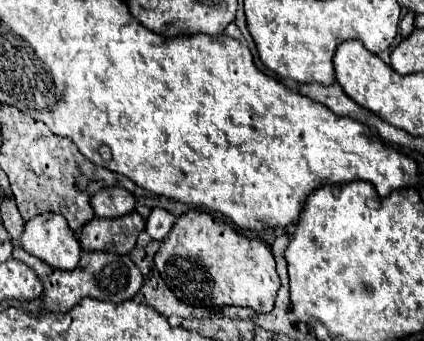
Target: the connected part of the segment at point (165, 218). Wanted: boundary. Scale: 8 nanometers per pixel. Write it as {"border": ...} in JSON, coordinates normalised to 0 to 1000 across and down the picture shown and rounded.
{"border":[[[361,610],[356,633],[351,633],[347,651],[342,651],[342,680],[347,680],[361,704],[384,704],[384,698],[399,686],[408,651],[413,651],[413,633],[408,633],[408,628],[399,628],[399,622],[384,616],[384,610]]]}

